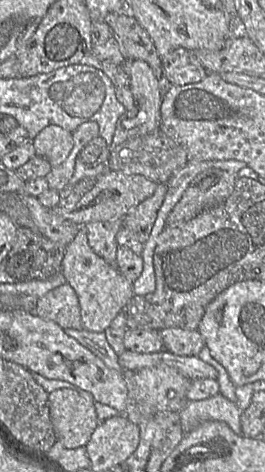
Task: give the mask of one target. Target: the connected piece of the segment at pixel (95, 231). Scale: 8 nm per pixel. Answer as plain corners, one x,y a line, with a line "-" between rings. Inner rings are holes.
124,220
95,221
81,226
86,232
88,243
93,251
108,264
116,266
117,240
119,230
124,227

